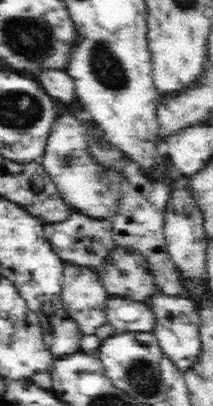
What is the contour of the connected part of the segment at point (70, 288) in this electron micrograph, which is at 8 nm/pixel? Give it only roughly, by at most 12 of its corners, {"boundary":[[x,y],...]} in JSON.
{"boundary":[[67,262],[64,306],[92,335],[112,295],[88,265]]}

